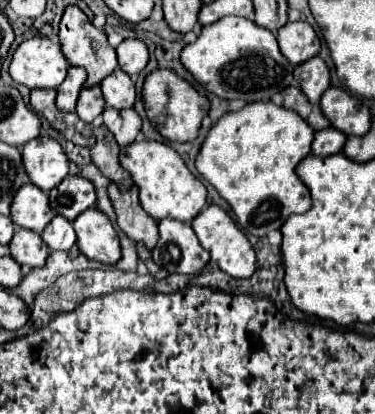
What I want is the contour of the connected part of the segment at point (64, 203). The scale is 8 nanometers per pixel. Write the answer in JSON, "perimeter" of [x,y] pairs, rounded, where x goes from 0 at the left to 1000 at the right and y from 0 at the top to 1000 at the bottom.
{"perimeter":[[[184,423],[131,461],[131,490],[152,519],[200,534],[227,505],[253,495],[253,452],[216,423]]]}

